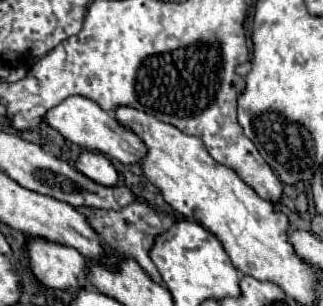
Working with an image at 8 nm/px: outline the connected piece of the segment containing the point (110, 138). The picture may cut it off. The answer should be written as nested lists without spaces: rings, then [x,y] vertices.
[[[72,95],[68,97],[66,101],[62,101],[60,105],[52,107],[44,121],[56,129],[64,139],[84,147],[84,149],[92,149],[92,151],[100,151],[104,155],[110,155],[114,159],[118,159],[120,163],[124,165],[130,165],[130,163],[140,163],[140,159],[144,157],[146,153],[146,147],[144,143],[140,141],[138,135],[130,133],[128,129],[124,129],[110,113],[106,113],[98,103],[94,103],[92,99],[88,97],[82,97],[82,95]]]

